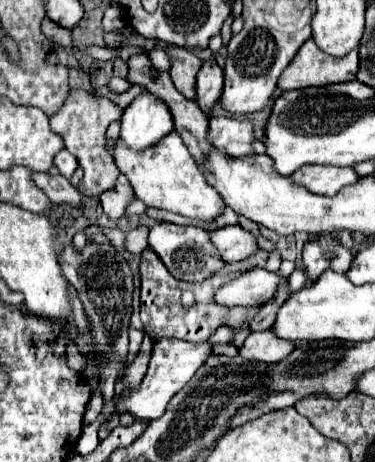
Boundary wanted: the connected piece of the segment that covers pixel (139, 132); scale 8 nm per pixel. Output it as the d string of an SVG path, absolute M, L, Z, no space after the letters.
M150 93L136 97L122 115L120 139L132 151L146 151L172 133L172 115Z

